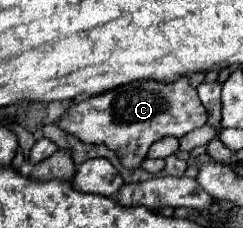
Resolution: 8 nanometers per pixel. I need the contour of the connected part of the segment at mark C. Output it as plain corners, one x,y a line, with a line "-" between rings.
182,76
172,84
140,80
114,88
106,94
86,98
78,104
72,104
64,112
64,116
56,120
56,124
66,134
72,134
86,144
104,144
106,148
116,152
124,168
134,170
140,168
148,148
156,140
164,136
182,138
194,128
204,126
206,118
208,118
206,108
202,106
196,90
190,86
188,78

